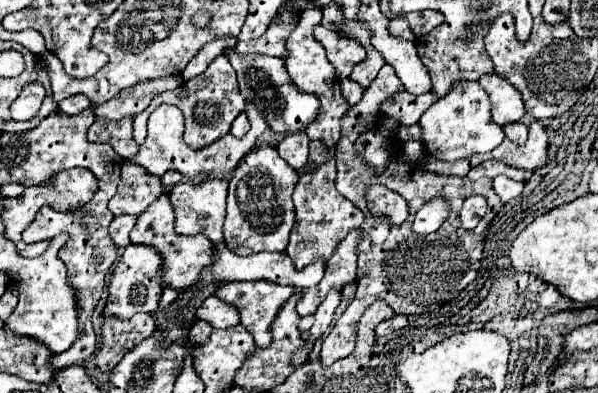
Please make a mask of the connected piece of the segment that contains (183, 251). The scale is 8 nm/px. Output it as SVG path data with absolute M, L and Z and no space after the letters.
M161 195L157 201L153 201L153 205L149 205L149 209L145 209L145 213L141 213L137 217L135 229L131 231L131 243L141 243L141 245L151 245L155 247L161 255L163 255L163 285L165 287L189 287L199 279L199 271L201 267L211 263L211 255L213 255L213 243L205 237L205 235L197 235L197 237L189 237L189 235L177 235L175 231L175 213L169 201L169 195Z

